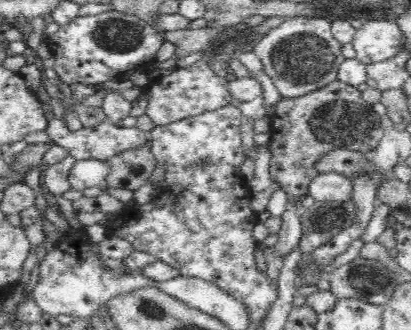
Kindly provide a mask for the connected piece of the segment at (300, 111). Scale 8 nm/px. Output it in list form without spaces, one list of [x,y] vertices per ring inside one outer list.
[[[337,80],[331,82],[327,88],[311,92],[307,96],[295,100],[281,100],[277,105],[276,117],[271,129],[274,133],[269,143],[271,153],[270,176],[273,183],[279,185],[277,190],[284,191],[302,199],[307,193],[308,185],[318,176],[315,162],[323,155],[337,149],[354,150],[357,152],[372,153],[379,144],[387,129],[382,126],[379,114],[374,112],[374,105],[365,102],[362,93],[357,87],[350,86]]]

